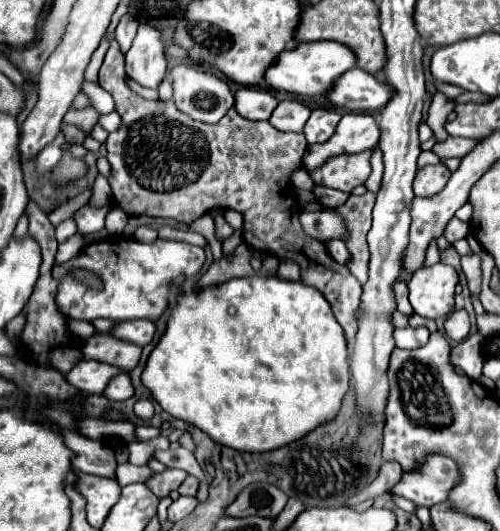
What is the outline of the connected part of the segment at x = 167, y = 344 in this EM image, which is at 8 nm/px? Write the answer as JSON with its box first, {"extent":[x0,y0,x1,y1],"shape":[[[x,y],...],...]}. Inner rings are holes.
{"extent":[141,276,349,452],"shape":[[[247,276],[247,278],[231,278],[223,284],[217,286],[207,286],[207,288],[195,288],[193,292],[185,292],[177,296],[177,304],[173,312],[169,314],[167,328],[151,352],[147,366],[141,374],[141,382],[145,388],[151,390],[153,398],[159,402],[159,406],[171,414],[177,420],[183,420],[205,434],[209,434],[215,442],[241,450],[241,452],[265,452],[271,448],[279,448],[283,444],[289,444],[291,440],[297,440],[299,436],[305,436],[311,428],[317,428],[323,420],[331,420],[335,412],[339,410],[341,398],[345,396],[349,388],[349,364],[347,364],[347,346],[345,346],[345,336],[343,328],[337,324],[329,302],[325,296],[303,284],[303,282],[291,282],[283,280],[279,276]]]}

